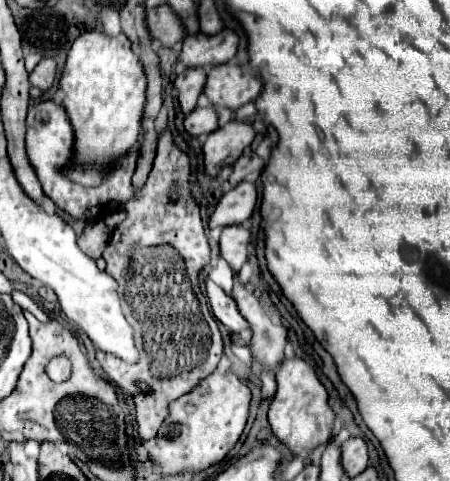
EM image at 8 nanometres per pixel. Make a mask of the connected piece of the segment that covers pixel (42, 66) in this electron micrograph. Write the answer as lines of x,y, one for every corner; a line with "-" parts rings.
44,58
40,60
40,64
32,70
30,74
30,84
40,88
40,90
48,90
54,80
56,80
56,60
54,58

